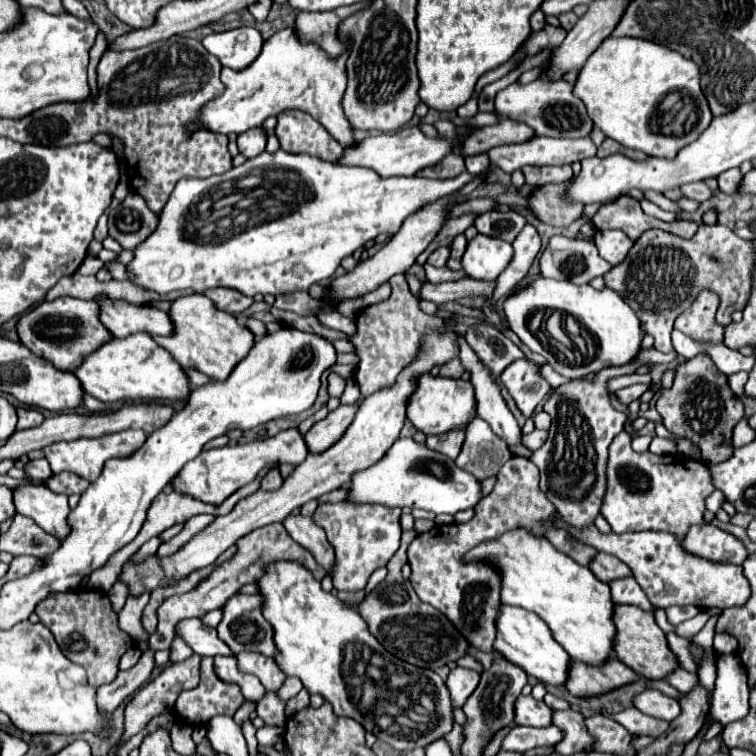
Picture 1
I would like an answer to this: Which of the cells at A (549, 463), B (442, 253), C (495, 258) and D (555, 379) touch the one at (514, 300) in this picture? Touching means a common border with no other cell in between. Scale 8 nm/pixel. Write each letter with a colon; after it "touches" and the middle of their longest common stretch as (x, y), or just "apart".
A: touches (612, 366)
B: apart
C: apart
D: touches (557, 372)

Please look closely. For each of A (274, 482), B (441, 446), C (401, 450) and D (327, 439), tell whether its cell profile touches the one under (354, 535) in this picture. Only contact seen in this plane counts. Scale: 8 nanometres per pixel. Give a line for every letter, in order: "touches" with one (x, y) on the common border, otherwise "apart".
A: apart
B: apart
C: touches (372, 504)
D: apart

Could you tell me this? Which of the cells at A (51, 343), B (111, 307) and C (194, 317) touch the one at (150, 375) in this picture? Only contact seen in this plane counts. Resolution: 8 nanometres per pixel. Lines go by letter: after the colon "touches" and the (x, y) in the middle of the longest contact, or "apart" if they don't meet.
A: touches (91, 353)
B: touches (133, 334)
C: touches (169, 353)

